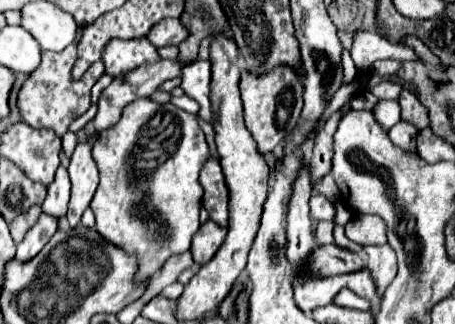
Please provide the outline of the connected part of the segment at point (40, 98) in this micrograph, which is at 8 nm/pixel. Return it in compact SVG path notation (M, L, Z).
M71 43L65 51L59 53L49 53L49 51L41 53L41 63L25 79L23 87L17 93L17 107L27 125L37 129L51 127L59 137L63 137L63 133L69 129L69 123L91 107L89 93L95 81L103 75L103 63L101 61L93 63L79 81L71 81L71 67L75 63L75 57L77 57L75 43Z

